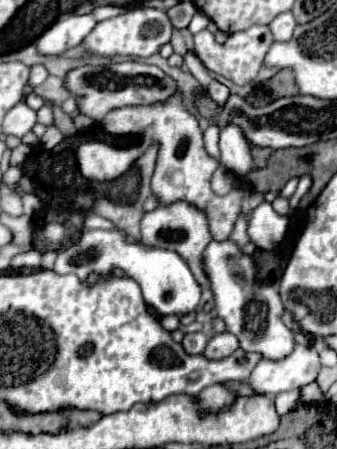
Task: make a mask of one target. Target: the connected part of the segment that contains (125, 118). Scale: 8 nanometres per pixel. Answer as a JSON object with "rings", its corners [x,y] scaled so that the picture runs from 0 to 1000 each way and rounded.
{"rings":[[[516,205],[493,227],[457,227],[445,236],[368,236],[315,254],[297,272],[303,285],[338,303],[404,298],[415,321],[404,330],[445,330],[469,321],[469,356],[451,392],[451,428],[469,437],[475,454],[510,454],[528,445],[552,445],[617,472],[623,517],[647,539],[659,530],[682,530],[694,512],[694,494],[712,481],[718,437],[641,437],[623,419],[623,396],[635,379],[653,370],[653,356],[623,347],[605,334],[599,290],[570,249],[552,245],[546,218],[534,205]]]}

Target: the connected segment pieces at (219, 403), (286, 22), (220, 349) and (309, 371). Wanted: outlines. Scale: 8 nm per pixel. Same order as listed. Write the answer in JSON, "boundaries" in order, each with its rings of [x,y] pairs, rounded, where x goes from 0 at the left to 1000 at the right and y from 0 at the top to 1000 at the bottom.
{"boundaries":[[[[629,855],[623,864],[599,869],[588,878],[588,886],[593,886],[593,909],[599,913],[641,918],[641,913],[688,900],[700,891],[700,878],[688,878],[682,869],[671,869],[659,855]]],[[[843,27],[843,31],[825,31],[801,49],[801,71],[807,71],[819,94],[855,94],[866,85],[872,58],[878,58],[878,45],[872,45],[866,27]]],[[[659,739],[617,757],[605,797],[659,802],[659,797],[677,797],[694,780],[706,780],[706,753],[694,753],[694,744],[682,744],[682,739]]],[[[878,766],[878,780],[831,802],[772,802],[748,824],[736,855],[760,878],[819,882],[849,869],[890,864],[914,851],[932,851],[950,829],[950,797],[926,766]]]]}

